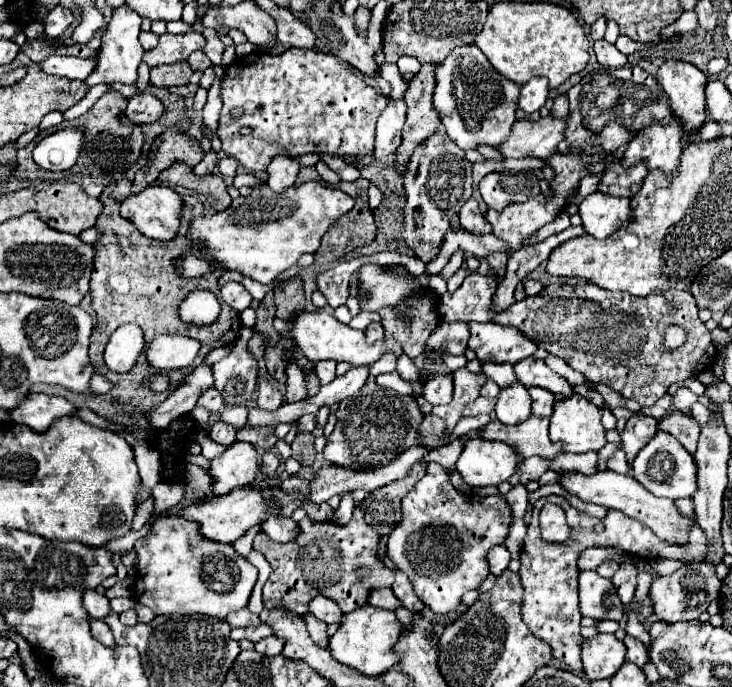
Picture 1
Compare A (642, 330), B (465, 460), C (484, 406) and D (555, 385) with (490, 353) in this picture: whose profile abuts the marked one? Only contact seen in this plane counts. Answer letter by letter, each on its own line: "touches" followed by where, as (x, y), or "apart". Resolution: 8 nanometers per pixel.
A: touches (509, 325)
B: apart
C: apart
D: touches (523, 359)

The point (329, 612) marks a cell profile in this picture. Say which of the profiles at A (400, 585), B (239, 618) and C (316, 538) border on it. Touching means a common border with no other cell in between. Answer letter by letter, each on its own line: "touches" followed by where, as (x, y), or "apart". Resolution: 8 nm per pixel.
A: apart
B: apart
C: touches (328, 598)

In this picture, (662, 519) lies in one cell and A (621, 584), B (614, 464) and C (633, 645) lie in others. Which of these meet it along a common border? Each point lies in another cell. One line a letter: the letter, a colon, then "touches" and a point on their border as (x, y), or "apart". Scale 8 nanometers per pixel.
A: apart
B: touches (617, 471)
C: apart

